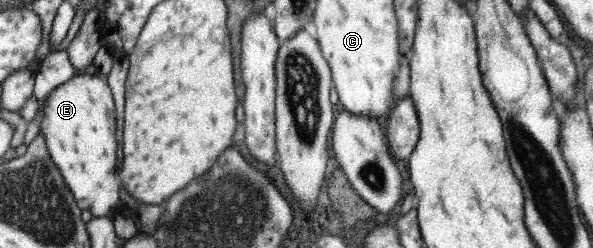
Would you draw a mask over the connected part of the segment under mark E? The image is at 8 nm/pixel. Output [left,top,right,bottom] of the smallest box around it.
[38,73,125,219]

